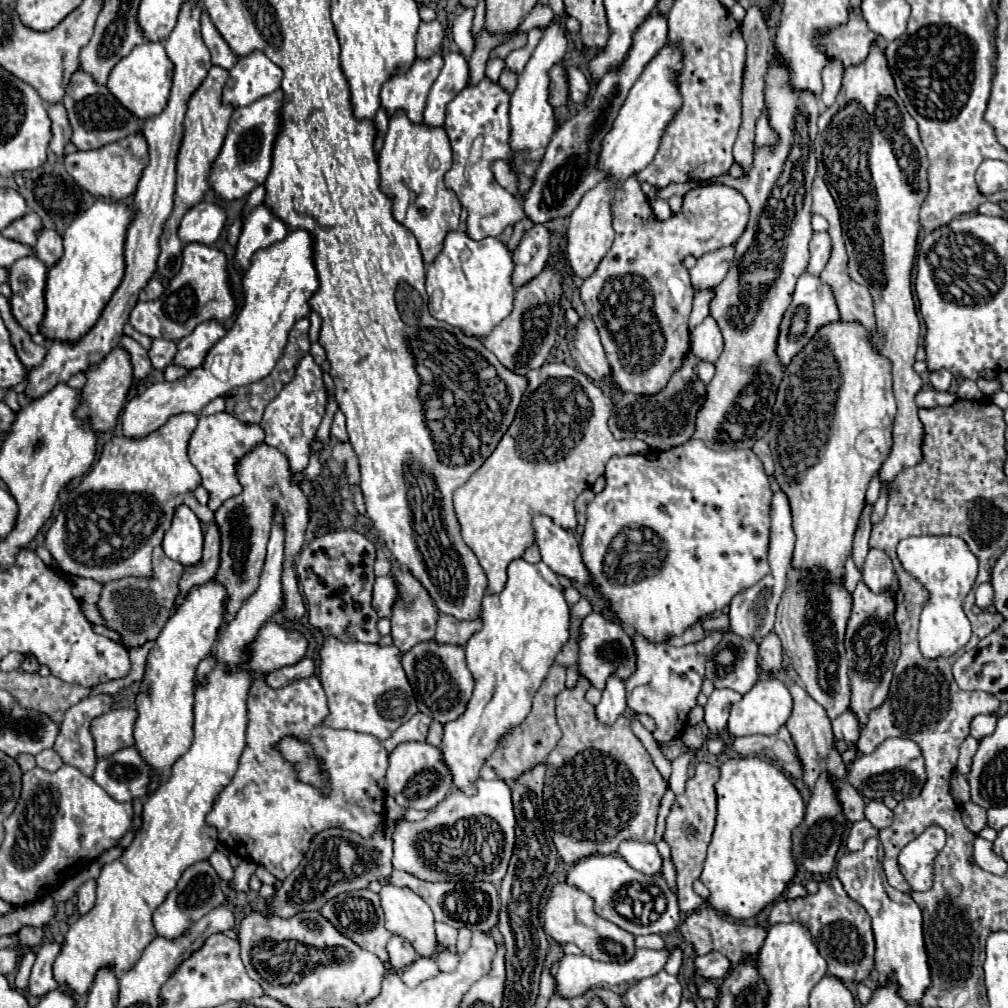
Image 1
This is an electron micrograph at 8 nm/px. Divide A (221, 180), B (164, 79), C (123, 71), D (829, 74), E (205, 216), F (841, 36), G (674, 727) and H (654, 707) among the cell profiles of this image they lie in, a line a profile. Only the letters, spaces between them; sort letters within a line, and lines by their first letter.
A
B C
D
E
F
G H

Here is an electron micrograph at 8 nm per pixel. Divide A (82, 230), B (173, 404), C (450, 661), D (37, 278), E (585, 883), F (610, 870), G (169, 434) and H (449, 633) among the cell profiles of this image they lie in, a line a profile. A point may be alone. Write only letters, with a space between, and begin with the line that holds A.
A
B
C
D
E F
G
H

